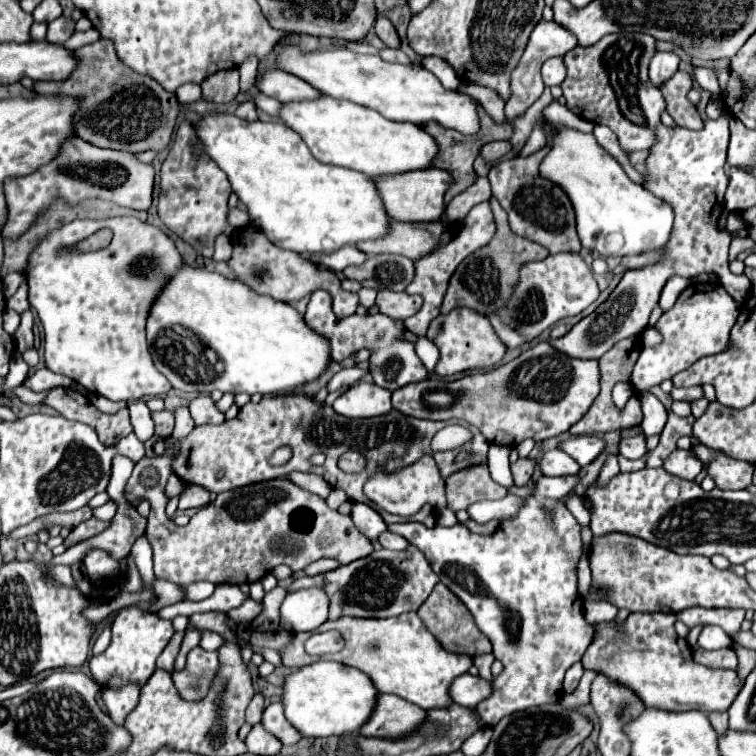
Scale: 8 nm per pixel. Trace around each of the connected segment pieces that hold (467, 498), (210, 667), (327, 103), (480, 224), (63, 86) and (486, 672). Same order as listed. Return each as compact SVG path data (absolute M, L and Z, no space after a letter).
M486 465L468 467L460 473L454 473L446 481L446 497L448 507L456 513L462 509L468 509L476 501L484 499L504 499L508 495L508 489L498 485L492 477Z
M194 647L188 653L186 667L182 671L176 671L172 677L182 699L196 701L204 697L204 691L208 691L208 683L216 673L216 663L216 651L204 651L202 647Z
M322 97L314 101L288 103L280 111L280 119L300 133L312 155L322 163L348 167L366 173L372 179L428 169L438 155L436 139L428 135L420 125L390 121L378 115L378 111L356 105L352 101Z
M484 201L484 203L478 203L476 207L470 209L470 213L466 215L466 219L462 221L462 227L460 227L460 233L444 247L440 247L440 251L424 257L424 259L418 259L414 265L416 265L416 279L406 287L406 293L418 293L424 297L424 305L422 309L406 319L406 327L416 333L416 335L426 335L426 329L430 325L432 319L436 319L440 315L440 305L444 301L444 295L446 295L446 289L448 289L448 283L450 283L450 277L454 275L456 267L468 257L472 255L476 249L484 247L490 243L490 239L494 237L494 231L496 231L496 223L494 223L494 215L492 215L492 209L490 209L490 203Z
M98 39L96 43L84 45L74 51L76 57L80 59L78 69L72 73L70 79L66 81L38 81L34 85L36 91L40 93L66 93L66 95L82 95L84 103L80 111L76 113L76 135L82 137L84 141L96 145L96 147L110 147L110 149L122 149L130 153L140 153L140 151L162 151L168 147L174 125L178 119L178 99L174 93L168 93L158 81L152 81L148 75L140 75L132 71L128 65L124 65L114 49L114 43L110 39Z
M492 653L480 655L480 657L476 657L474 661L476 661L478 669L480 669L480 675L482 675L484 679L492 679L492 675L490 675L490 665L492 665L492 661L494 661L494 655L492 655Z

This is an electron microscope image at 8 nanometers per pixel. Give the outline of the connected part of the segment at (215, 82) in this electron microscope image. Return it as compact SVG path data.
M238 69L220 71L204 81L204 99L210 103L230 103L238 95Z

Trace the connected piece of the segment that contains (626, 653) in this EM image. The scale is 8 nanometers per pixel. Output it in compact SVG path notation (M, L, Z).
M630 613L622 623L594 625L594 639L582 657L584 669L604 673L632 687L646 707L662 711L728 711L740 693L744 679L736 671L712 671L692 661L686 639L674 631L674 613Z

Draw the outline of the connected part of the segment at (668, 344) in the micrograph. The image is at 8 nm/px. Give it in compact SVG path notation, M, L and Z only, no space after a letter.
M690 283L674 307L662 313L656 329L662 333L662 343L650 349L642 349L640 359L634 367L632 385L638 391L648 391L658 387L662 381L672 379L676 373L686 371L704 355L724 351L728 347L728 331L736 323L740 305L728 295L720 283Z

